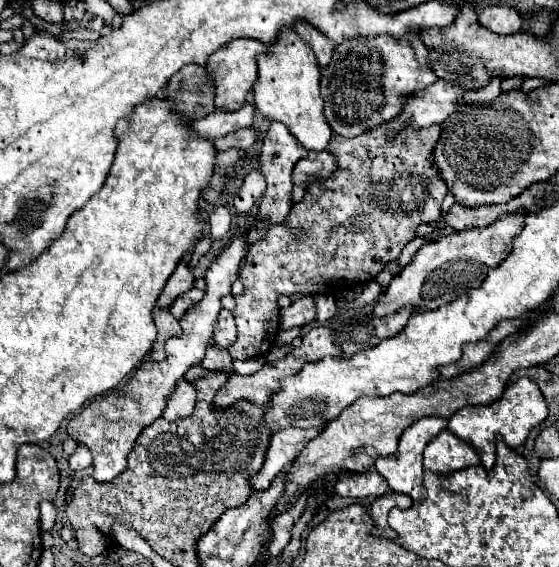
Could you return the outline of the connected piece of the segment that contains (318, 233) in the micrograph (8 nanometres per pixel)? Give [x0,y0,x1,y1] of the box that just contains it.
[228,124,448,360]

